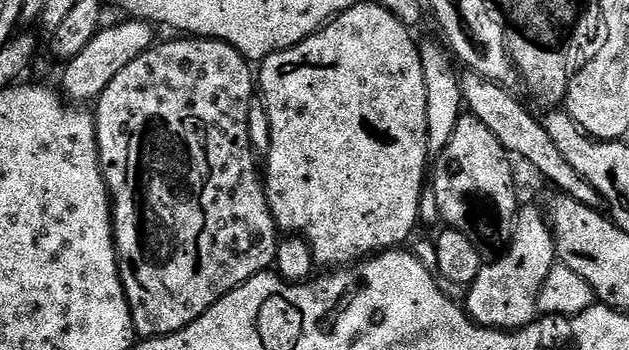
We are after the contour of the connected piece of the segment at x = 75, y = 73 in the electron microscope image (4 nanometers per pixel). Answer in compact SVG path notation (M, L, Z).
M130 18L124 19L124 21L124 24L115 24L112 28L100 27L93 42L89 42L89 46L85 46L85 50L81 50L81 54L77 54L77 58L66 61L64 68L67 69L63 72L61 92L68 101L79 106L87 106L87 103L90 105L92 102L98 101L105 86L109 86L109 82L113 82L113 78L117 78L117 74L121 74L121 70L125 70L125 66L129 66L129 62L133 62L133 58L137 58L142 52L149 51L156 43L156 29L147 21Z

